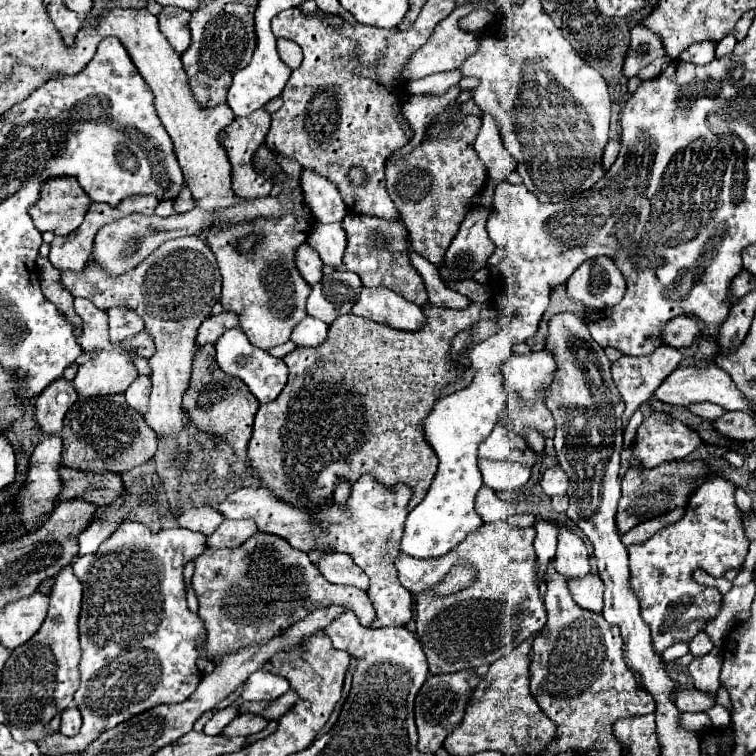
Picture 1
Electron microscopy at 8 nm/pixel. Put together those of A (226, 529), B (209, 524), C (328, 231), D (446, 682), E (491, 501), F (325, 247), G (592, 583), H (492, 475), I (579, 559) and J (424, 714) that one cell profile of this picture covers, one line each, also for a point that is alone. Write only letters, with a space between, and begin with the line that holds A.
A
B
C F
D J
E
G
H
I

